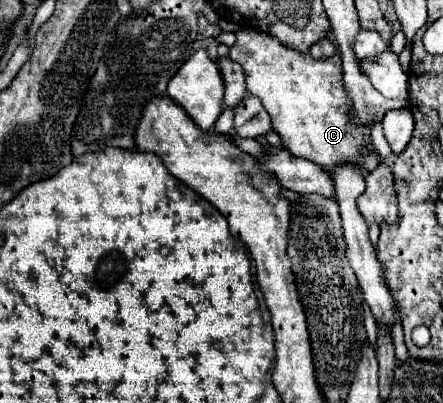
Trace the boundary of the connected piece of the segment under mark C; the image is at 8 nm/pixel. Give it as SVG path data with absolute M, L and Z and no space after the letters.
M249 28L237 30L235 36L237 36L237 40L231 46L229 58L243 66L247 90L263 102L265 110L269 112L269 116L273 120L275 132L281 134L285 148L291 154L307 158L307 160L323 166L329 172L335 172L335 166L341 162L359 164L365 168L365 172L373 170L381 162L379 154L371 146L369 130L355 128L355 124L349 120L349 100L343 90L343 80L341 80L343 72L341 72L341 56L339 54L335 54L333 58L315 60L311 54L301 54L297 50L291 50L291 48L279 44L275 38L271 38L263 32L257 32L257 30L249 30Z

